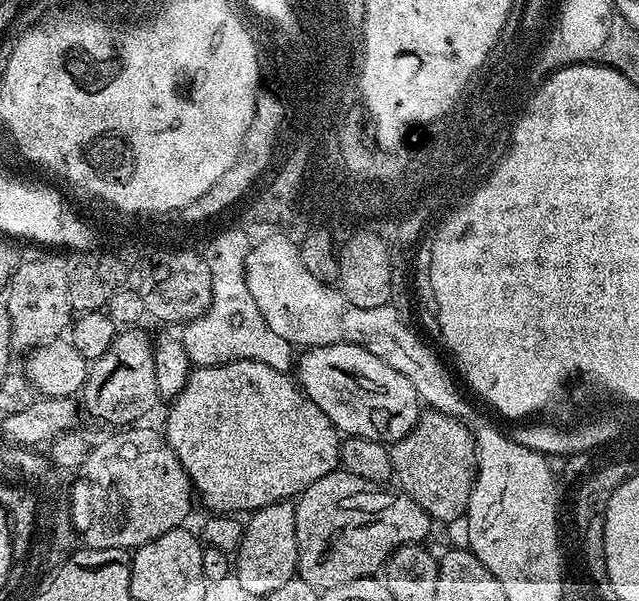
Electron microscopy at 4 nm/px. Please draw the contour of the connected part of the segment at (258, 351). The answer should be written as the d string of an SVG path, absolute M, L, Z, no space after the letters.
M208 255L214 277L214 300L206 313L189 320L180 333L187 357L196 367L212 367L230 360L256 360L271 368L287 372L294 363L292 345L278 336L260 313L246 284L243 269L218 269L218 255Z

